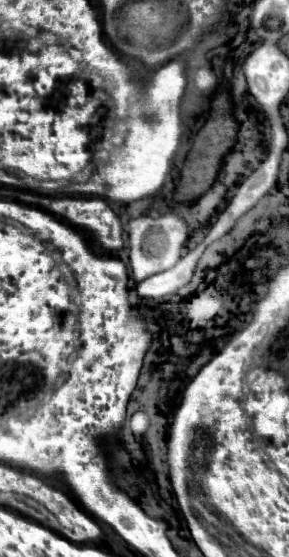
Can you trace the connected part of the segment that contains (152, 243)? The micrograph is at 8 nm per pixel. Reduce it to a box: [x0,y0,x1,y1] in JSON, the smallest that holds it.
[126,215,188,283]

